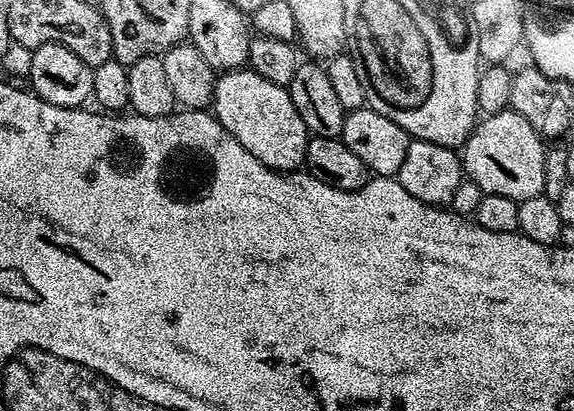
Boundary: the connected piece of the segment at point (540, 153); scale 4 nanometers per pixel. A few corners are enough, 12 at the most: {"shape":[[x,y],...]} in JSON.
{"shape":[[517,111],[481,118],[467,178],[517,201],[543,192],[545,140]]}

